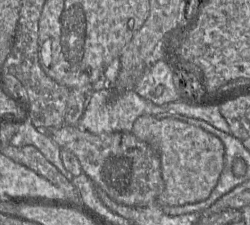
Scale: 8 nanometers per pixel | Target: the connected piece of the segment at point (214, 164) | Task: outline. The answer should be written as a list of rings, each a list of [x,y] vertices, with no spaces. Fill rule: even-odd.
[[[154,116],[138,117],[133,124],[131,133],[139,140],[149,144],[160,156],[164,180],[164,189],[156,200],[160,205],[184,205],[199,202],[209,197],[224,166],[225,148],[218,137],[200,127],[178,119],[157,119]]]

